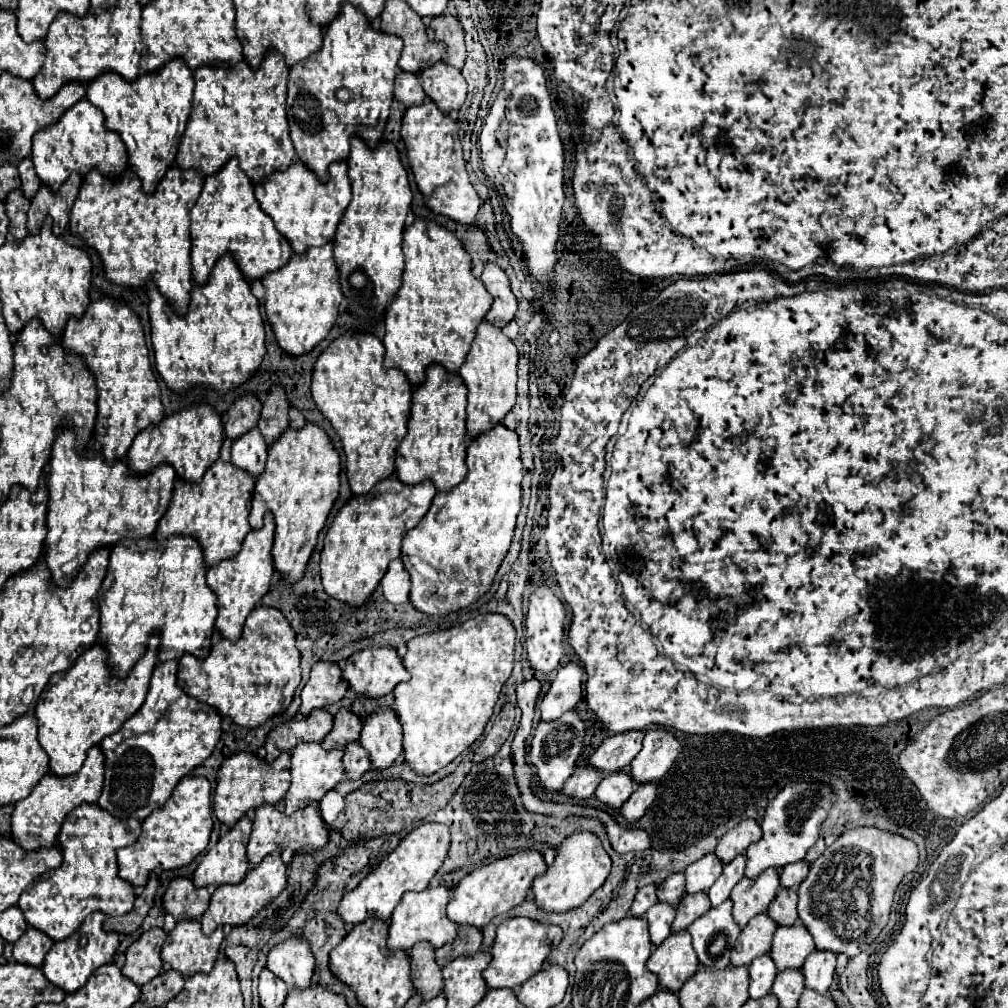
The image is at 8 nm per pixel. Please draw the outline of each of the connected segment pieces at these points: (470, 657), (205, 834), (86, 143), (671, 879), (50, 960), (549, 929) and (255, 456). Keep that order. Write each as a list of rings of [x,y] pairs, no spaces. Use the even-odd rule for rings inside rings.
[[[483,613],[461,625],[425,633],[407,643],[403,663],[411,673],[411,679],[395,687],[393,707],[403,727],[405,761],[417,773],[429,775],[439,771],[483,733],[487,721],[493,715],[499,691],[513,671],[513,655],[515,655],[515,627],[501,613]]]
[[[187,775],[175,787],[175,793],[161,809],[143,821],[143,833],[131,847],[117,851],[119,873],[131,885],[145,885],[151,871],[165,871],[189,865],[209,845],[213,829],[211,819],[211,783],[205,777]]]
[[[87,99],[77,101],[57,123],[47,125],[41,133],[33,137],[33,163],[39,179],[49,185],[53,191],[61,187],[67,179],[67,171],[79,171],[81,175],[89,173],[93,167],[103,169],[105,173],[119,173],[127,165],[127,149],[117,131],[105,127],[103,113],[89,103]]]
[[[671,873],[657,885],[657,889],[659,889],[659,901],[677,905],[685,895],[685,873]]]
[[[101,911],[91,913],[83,921],[83,925],[71,937],[65,937],[61,941],[55,941],[53,947],[51,947],[51,951],[47,953],[41,969],[47,975],[47,979],[53,985],[59,985],[65,993],[73,993],[73,991],[81,989],[87,983],[89,975],[97,967],[113,961],[115,951],[119,947],[119,935],[115,931],[111,931],[111,933],[103,931],[103,919],[105,919],[105,913],[101,913]]]
[[[511,917],[505,919],[499,927],[497,927],[497,937],[493,943],[493,961],[491,965],[485,969],[483,979],[487,981],[489,989],[501,989],[501,987],[515,987],[525,983],[531,975],[535,975],[547,955],[561,943],[563,939],[563,929],[559,925],[543,925],[531,917]]]
[[[251,429],[249,433],[233,441],[233,447],[231,447],[233,465],[243,467],[257,477],[263,471],[265,459],[267,459],[267,443],[259,429]]]

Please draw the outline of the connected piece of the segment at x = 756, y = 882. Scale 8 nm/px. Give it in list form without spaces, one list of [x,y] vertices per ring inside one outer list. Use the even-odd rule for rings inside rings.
[[[775,867],[765,869],[759,877],[743,877],[731,891],[733,917],[741,927],[747,925],[751,917],[763,913],[779,891],[779,871]]]

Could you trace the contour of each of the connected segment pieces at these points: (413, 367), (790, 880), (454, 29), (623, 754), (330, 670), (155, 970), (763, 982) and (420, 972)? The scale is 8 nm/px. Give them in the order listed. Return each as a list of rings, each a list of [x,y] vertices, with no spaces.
[[[417,217],[409,227],[405,227],[403,253],[405,269],[401,277],[401,287],[385,309],[385,365],[401,369],[411,381],[411,385],[419,385],[425,379],[425,367],[431,363],[439,363],[453,373],[459,371],[469,353],[469,345],[473,341],[477,325],[483,321],[485,313],[493,305],[493,297],[483,285],[483,281],[473,275],[471,255],[463,247],[463,243],[453,235],[453,231],[435,223],[433,219]]]
[[[807,861],[785,865],[781,869],[781,885],[783,887],[797,887],[807,877],[807,873],[809,873],[809,863]]]
[[[437,15],[431,19],[431,25],[427,27],[427,35],[435,41],[447,43],[447,63],[463,69],[463,61],[467,57],[465,49],[465,35],[459,17],[455,15]]]
[[[627,731],[607,737],[597,751],[589,757],[589,765],[601,769],[601,773],[613,773],[629,767],[633,757],[641,751],[643,731]]]
[[[319,661],[311,667],[311,677],[301,691],[301,713],[309,715],[313,709],[327,707],[341,701],[349,691],[341,669],[333,661]]]
[[[153,927],[145,931],[129,949],[127,949],[127,963],[123,973],[131,977],[137,985],[145,985],[147,981],[155,979],[163,971],[161,959],[161,945],[167,933],[161,927]]]
[[[759,955],[753,959],[753,963],[749,965],[749,977],[751,977],[751,985],[749,985],[749,997],[751,999],[759,999],[763,995],[767,995],[771,991],[773,979],[777,975],[777,967],[771,961],[771,955]]]
[[[419,941],[411,947],[411,979],[415,989],[421,991],[423,999],[435,997],[443,989],[441,965],[435,959],[435,947],[427,941]]]

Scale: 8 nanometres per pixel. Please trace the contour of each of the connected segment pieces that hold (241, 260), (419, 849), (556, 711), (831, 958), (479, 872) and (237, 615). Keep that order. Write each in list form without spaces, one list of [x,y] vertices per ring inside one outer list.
[[[235,157],[227,161],[217,173],[205,177],[203,191],[191,209],[193,281],[203,285],[209,279],[215,261],[225,253],[233,253],[241,273],[249,281],[261,279],[265,273],[281,269],[293,255],[289,241],[275,229],[275,223],[255,199],[253,183],[239,169],[239,161]]]
[[[423,823],[411,833],[407,833],[399,845],[379,863],[375,871],[371,871],[351,893],[341,899],[339,915],[347,925],[357,925],[367,917],[389,919],[403,893],[407,891],[423,891],[429,887],[431,879],[443,865],[447,851],[451,845],[451,833],[447,825],[441,823]]]
[[[567,663],[557,671],[555,681],[545,693],[539,711],[543,721],[553,721],[567,709],[573,709],[583,697],[583,669],[577,663]]]
[[[813,951],[801,967],[805,973],[805,987],[827,993],[835,977],[835,959],[837,955],[833,951]]]
[[[525,849],[517,851],[515,855],[507,855],[489,863],[483,863],[475,871],[471,871],[467,877],[459,881],[459,885],[451,893],[451,901],[447,905],[447,917],[451,917],[455,923],[463,925],[475,925],[475,927],[485,927],[493,917],[507,913],[515,905],[519,905],[525,897],[527,891],[537,875],[541,875],[547,869],[545,859],[539,851]]]
[[[267,511],[265,513],[265,525],[261,529],[253,529],[247,533],[243,547],[235,557],[223,559],[217,565],[207,569],[207,585],[217,595],[219,617],[217,617],[215,625],[217,625],[217,629],[221,629],[221,635],[231,639],[231,641],[241,637],[241,629],[243,629],[247,615],[263,599],[263,595],[269,591],[269,583],[271,583],[271,577],[275,573],[273,555],[271,555],[273,531],[275,531],[273,513]]]

